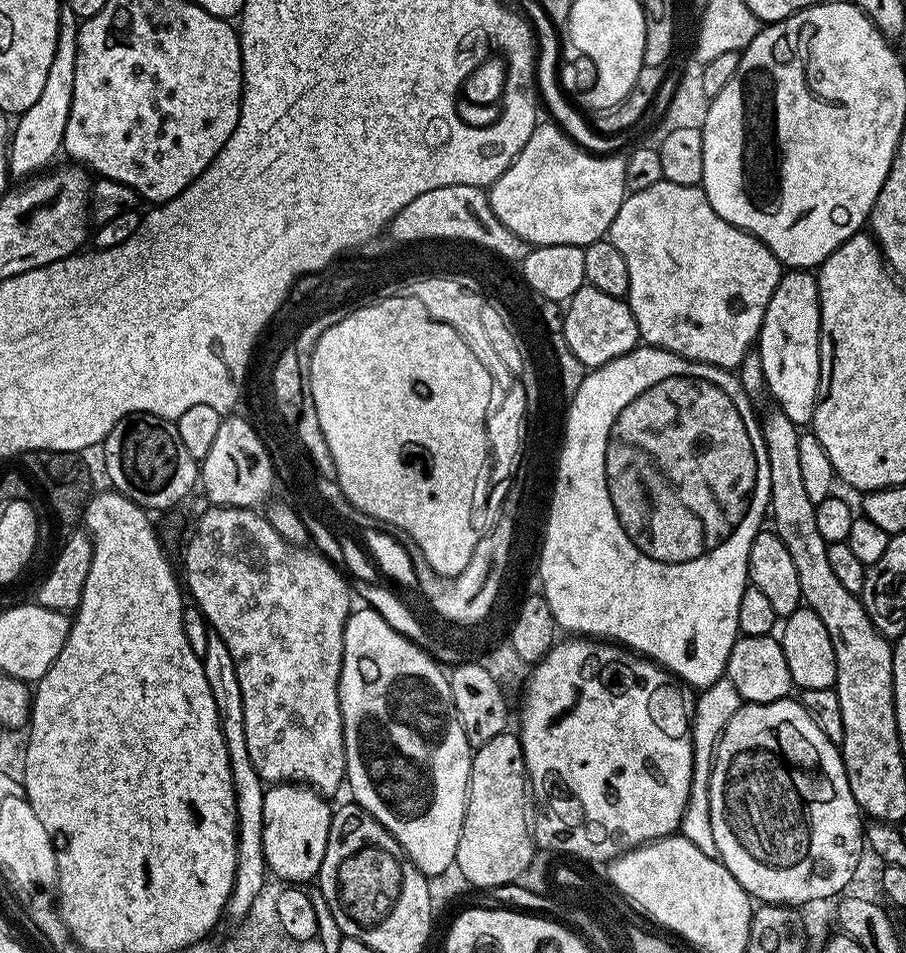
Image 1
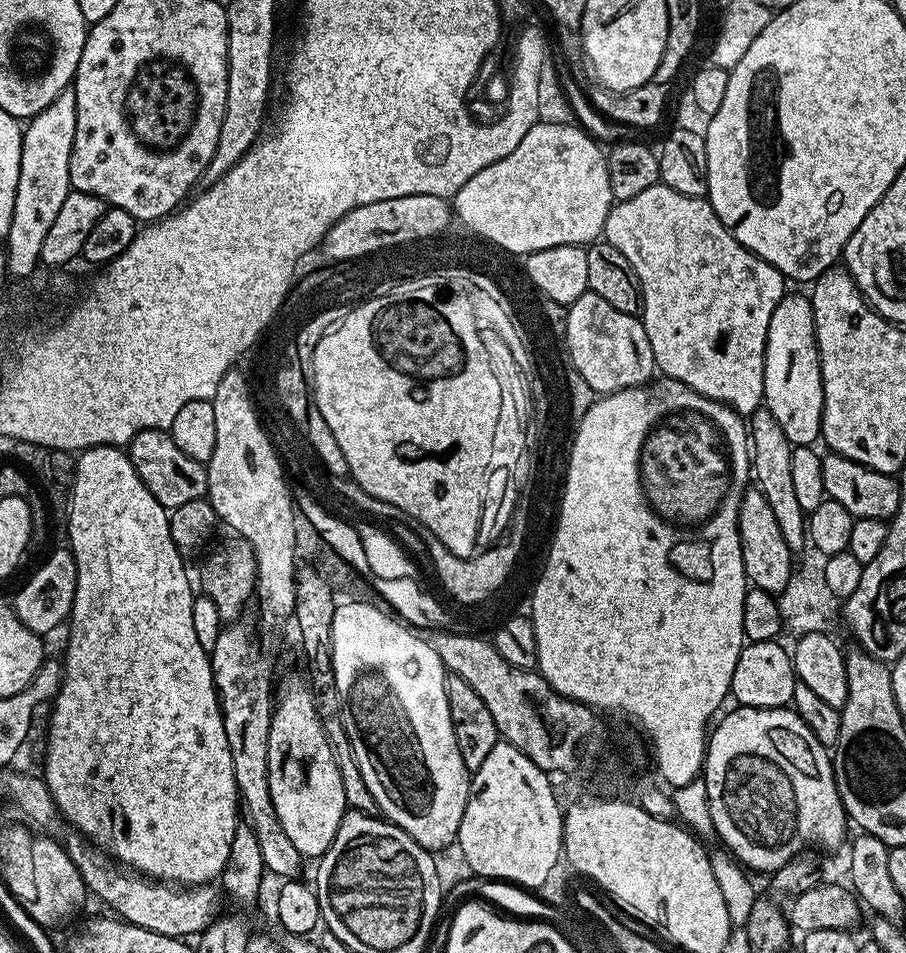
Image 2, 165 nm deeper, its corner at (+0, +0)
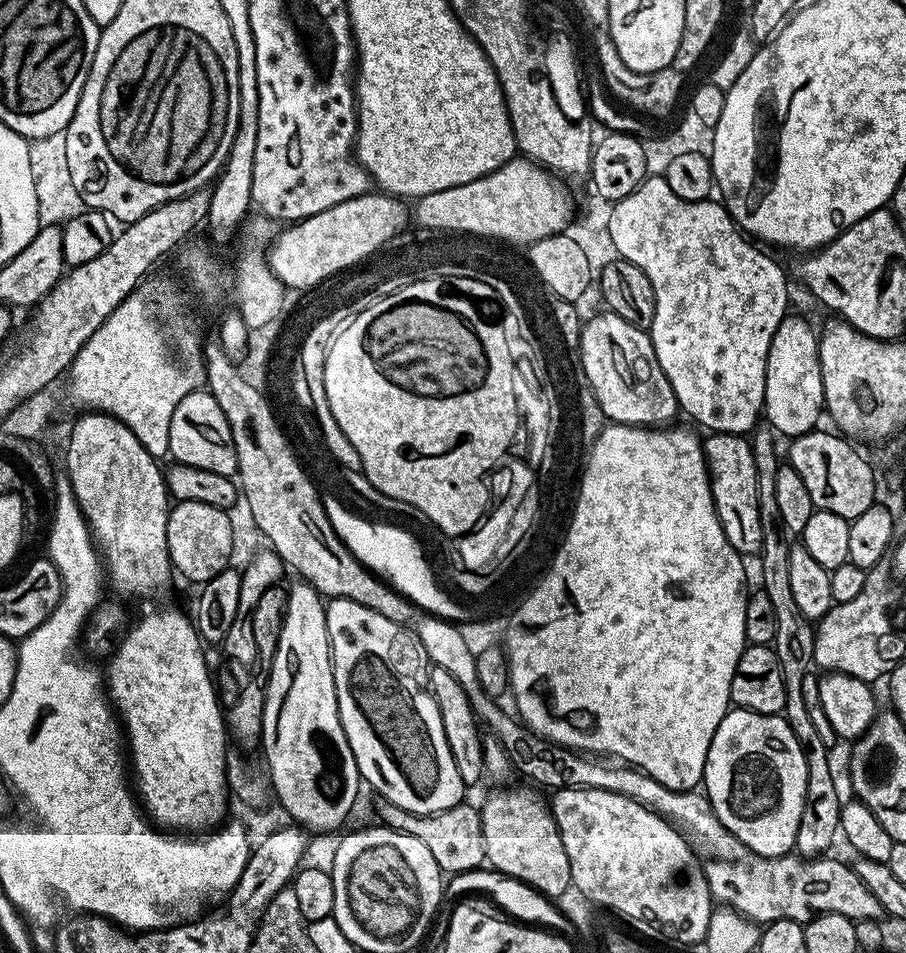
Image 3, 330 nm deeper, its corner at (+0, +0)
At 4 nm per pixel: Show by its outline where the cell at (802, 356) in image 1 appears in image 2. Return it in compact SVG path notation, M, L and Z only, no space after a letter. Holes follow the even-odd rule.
M789 291L774 306L764 347L764 404L778 418L782 434L794 446L812 446L821 439L820 423L824 409L824 391L820 373L820 355L816 345L816 327L812 301L807 295Z

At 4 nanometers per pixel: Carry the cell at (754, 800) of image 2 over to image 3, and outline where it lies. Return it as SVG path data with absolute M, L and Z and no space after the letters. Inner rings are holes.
M733 707L722 718L718 730L714 730L702 788L722 826L751 852L777 857L795 849L807 781L804 751L783 715L767 716Z

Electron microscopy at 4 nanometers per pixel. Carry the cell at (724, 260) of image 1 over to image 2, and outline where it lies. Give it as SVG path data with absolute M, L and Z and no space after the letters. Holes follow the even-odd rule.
M661 183L650 186L650 190L642 190L642 194L637 194L635 198L613 203L612 209L608 211L602 236L606 243L614 246L614 250L626 254L630 266L634 266L634 274L638 274L638 282L644 299L642 321L650 340L650 347L654 350L657 369L667 379L682 382L690 386L690 390L698 390L698 394L730 406L739 416L751 417L752 413L764 404L764 347L768 337L770 318L774 314L774 306L778 306L778 302L786 294L786 287L784 288L786 277L774 266L770 266L770 262L758 258L753 252L746 250L742 242L735 240L731 230L718 218L718 214L712 209L712 203L707 198L678 194L678 190L670 190L670 186Z

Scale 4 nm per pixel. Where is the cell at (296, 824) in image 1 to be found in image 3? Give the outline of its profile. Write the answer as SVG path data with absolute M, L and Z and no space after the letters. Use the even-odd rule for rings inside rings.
M296 582L296 585L288 592L288 601L284 604L284 621L280 624L280 637L276 640L276 653L272 656L272 669L268 672L268 684L263 685L264 690L264 717L262 718L262 730L260 731L260 744L264 748L264 760L268 763L266 775L270 781L271 791L280 799L280 804L293 816L299 827L312 834L335 833L339 824L352 812L356 804L356 795L362 789L360 771L354 762L354 750L350 750L350 742L346 738L346 730L342 730L340 711L338 710L338 698L334 686L334 670L332 669L332 647L328 641L328 627L326 626L325 601L319 592L311 584Z

